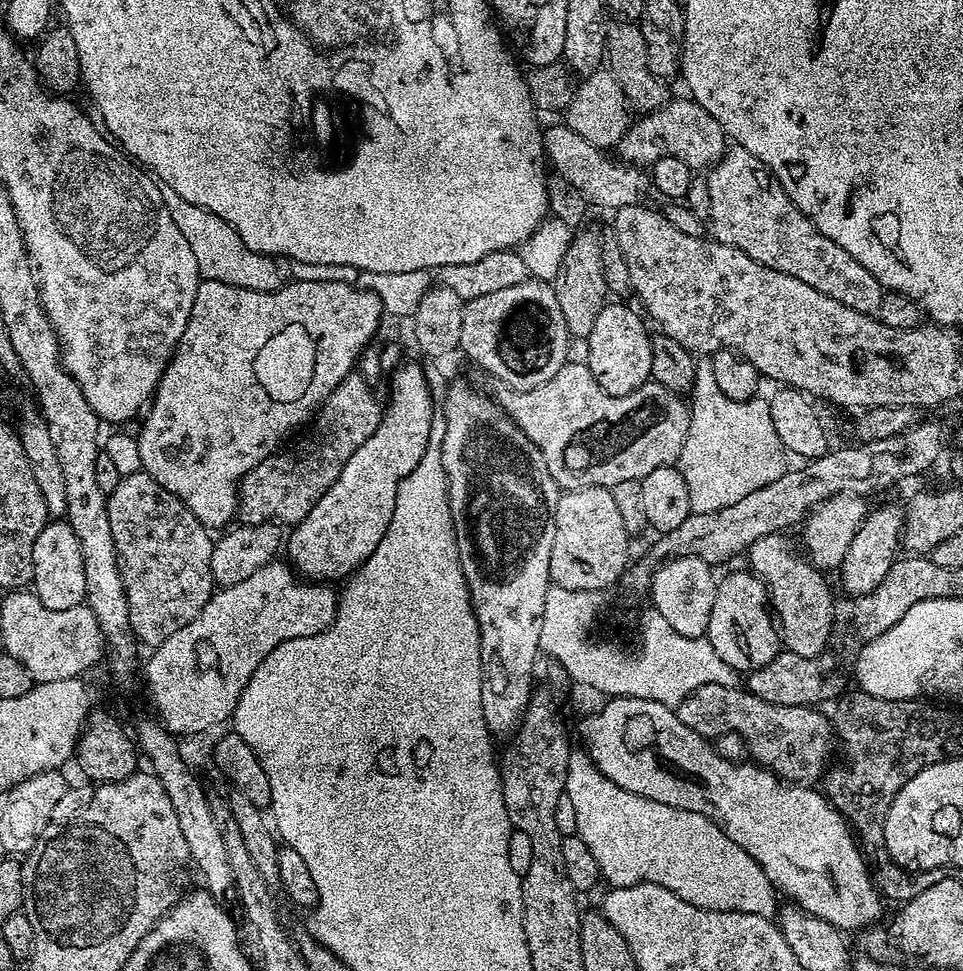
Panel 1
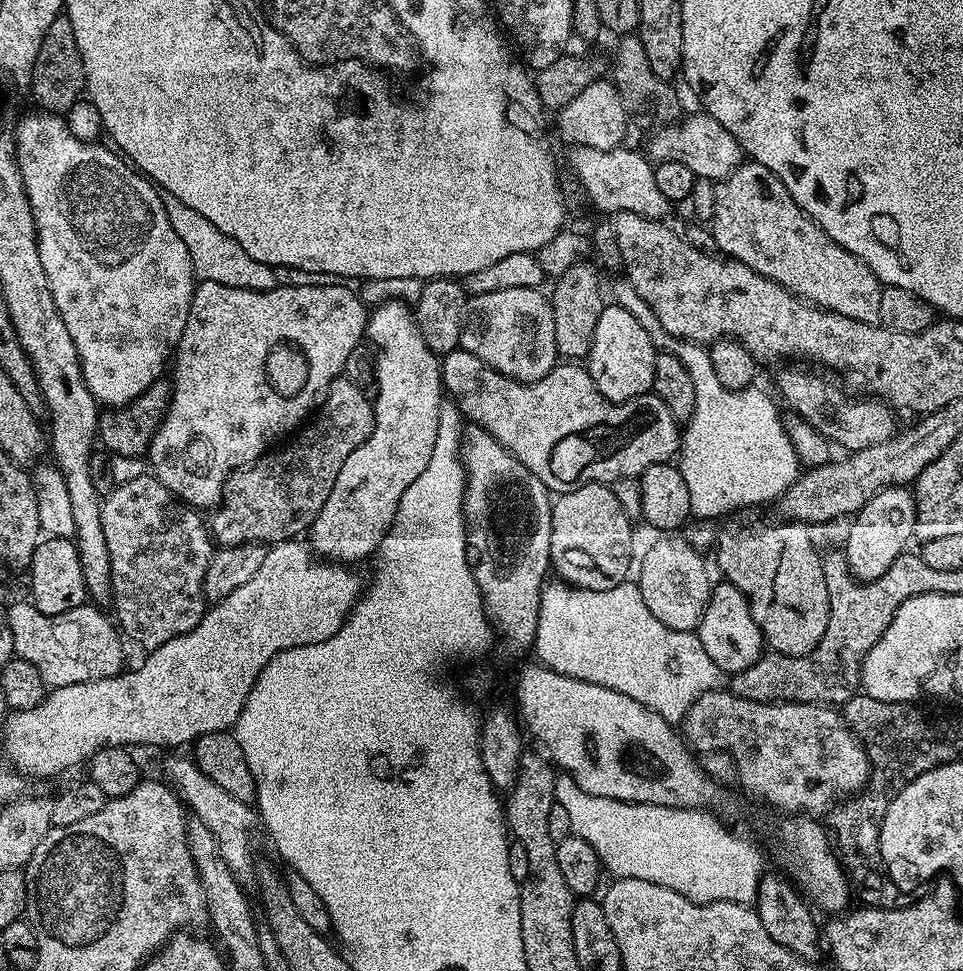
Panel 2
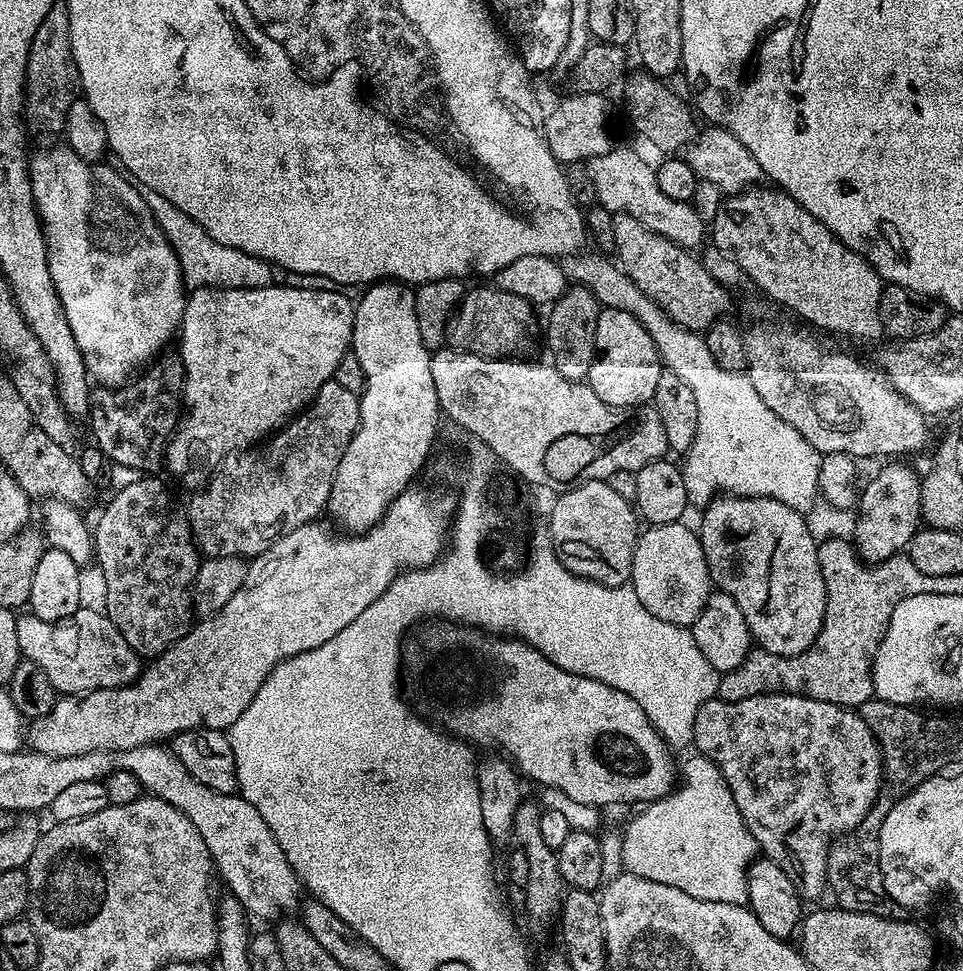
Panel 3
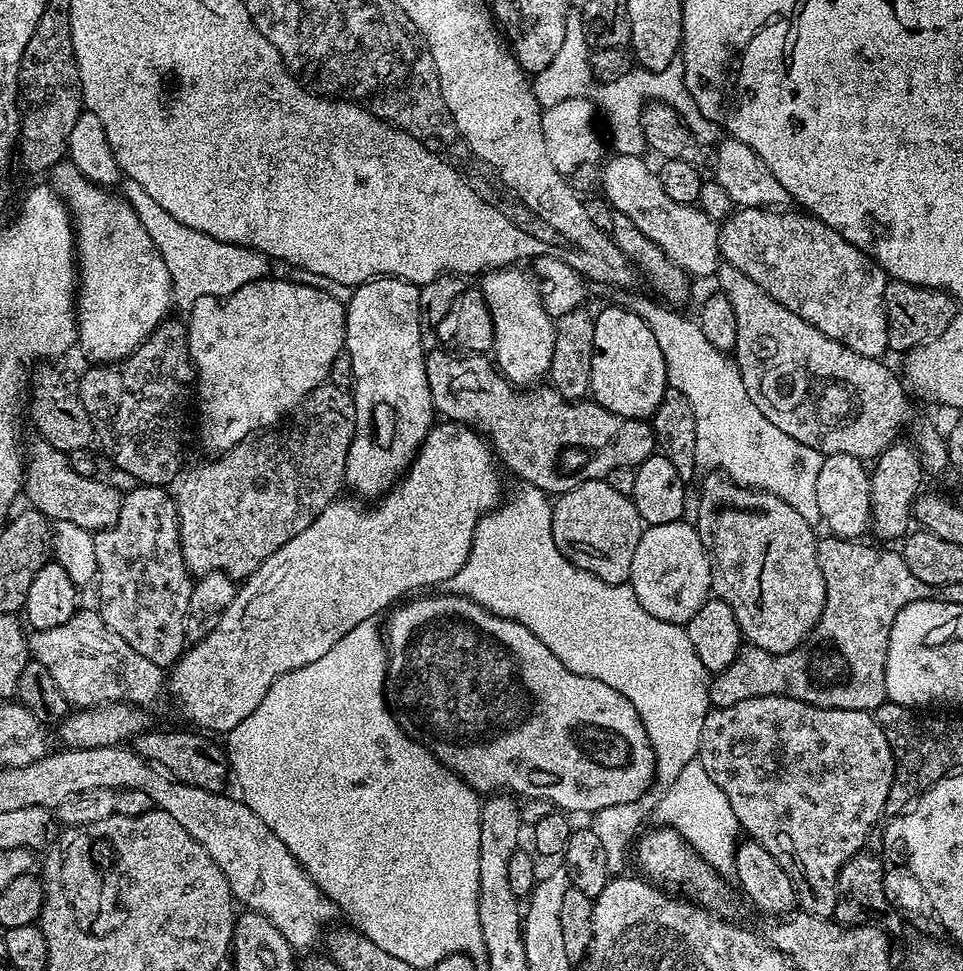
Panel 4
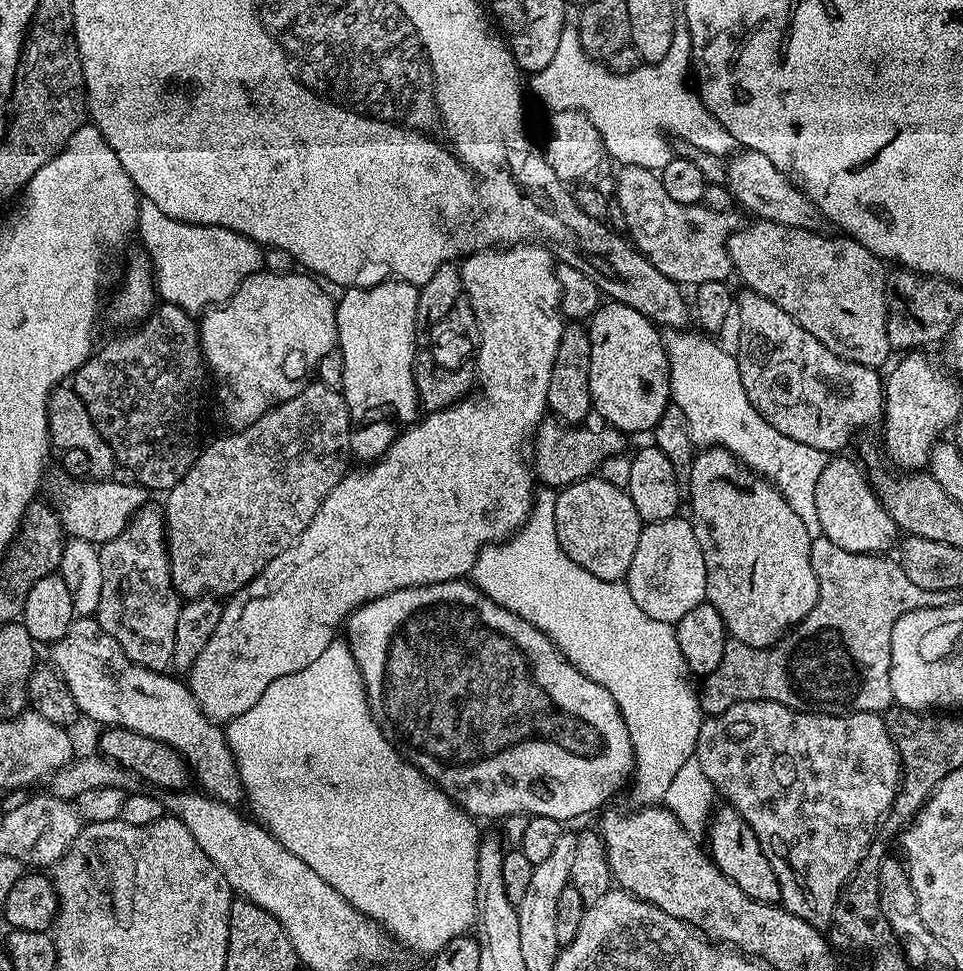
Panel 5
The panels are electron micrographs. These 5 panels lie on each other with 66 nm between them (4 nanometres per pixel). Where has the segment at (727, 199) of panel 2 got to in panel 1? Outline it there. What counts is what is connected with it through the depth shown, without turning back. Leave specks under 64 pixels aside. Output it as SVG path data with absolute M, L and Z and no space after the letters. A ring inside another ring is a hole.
M729 147L722 159L707 169L706 179L710 186L710 214L706 223L711 239L734 246L742 254L750 254L754 262L790 274L798 282L814 286L814 290L822 290L822 294L842 302L842 306L850 306L850 310L879 313L885 289L881 288L878 278L862 262L850 258L838 242L830 242L794 206L772 171L758 162L754 154L744 148Z

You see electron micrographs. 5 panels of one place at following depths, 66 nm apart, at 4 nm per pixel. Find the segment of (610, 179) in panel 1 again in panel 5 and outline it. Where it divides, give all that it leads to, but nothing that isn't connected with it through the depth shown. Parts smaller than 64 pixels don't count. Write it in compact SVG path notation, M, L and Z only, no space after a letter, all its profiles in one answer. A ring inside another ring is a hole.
M621 167L615 182L614 204L624 215L624 228L631 243L662 270L666 278L681 286L695 286L715 280L727 281L728 275L733 275L728 240L742 224L735 211L715 212L705 208L703 203L674 202L674 198L666 194L659 175L650 168Z

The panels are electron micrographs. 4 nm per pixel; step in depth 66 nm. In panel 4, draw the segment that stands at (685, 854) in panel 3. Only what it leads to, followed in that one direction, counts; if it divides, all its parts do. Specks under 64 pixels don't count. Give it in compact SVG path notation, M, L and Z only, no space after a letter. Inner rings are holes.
M692 761L682 768L676 786L664 792L654 816L660 819L657 821L663 827L676 831L715 872L728 874L733 871L738 843L736 835L741 835L742 829L738 818L734 818L734 810L730 810L730 798L722 794L718 782L706 774L706 768L699 761Z

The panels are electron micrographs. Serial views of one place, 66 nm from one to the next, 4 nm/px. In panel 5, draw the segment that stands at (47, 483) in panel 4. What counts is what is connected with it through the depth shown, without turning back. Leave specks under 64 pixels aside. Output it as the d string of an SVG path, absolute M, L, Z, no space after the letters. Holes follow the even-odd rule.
M57 475L52 488L51 503L60 516L60 524L69 537L101 546L122 534L137 511L149 503L149 489L134 483L123 485L111 478L73 480L71 476Z

